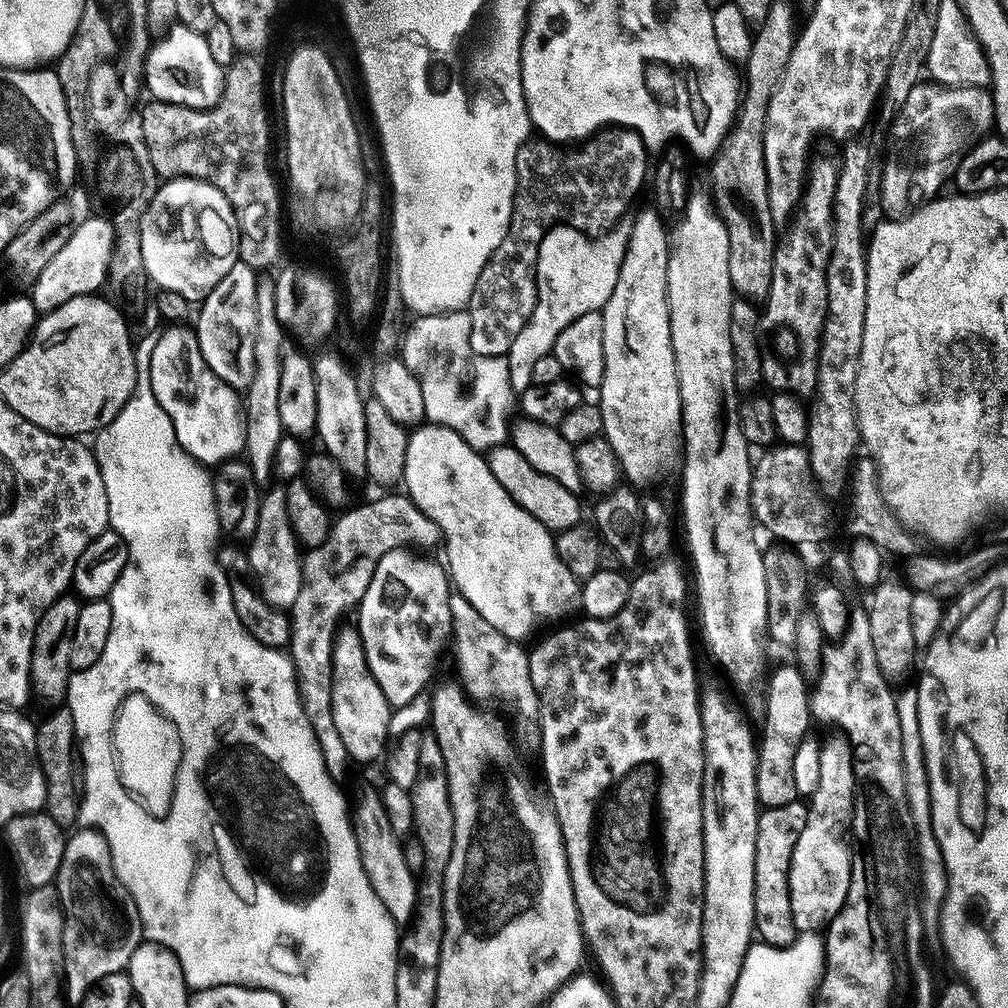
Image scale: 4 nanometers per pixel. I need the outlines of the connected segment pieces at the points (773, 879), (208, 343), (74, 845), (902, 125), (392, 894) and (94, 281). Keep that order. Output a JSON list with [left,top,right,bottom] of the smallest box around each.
[[754,799,808,948],[194,262,257,390],[54,827,142,1006],[881,83,994,218],[354,788,418,925],[30,216,116,313]]

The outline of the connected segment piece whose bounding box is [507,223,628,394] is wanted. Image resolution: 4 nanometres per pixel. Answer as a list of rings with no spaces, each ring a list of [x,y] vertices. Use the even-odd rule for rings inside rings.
[[[562,223],[545,232],[538,246],[536,306],[518,338],[514,338],[507,355],[509,386],[513,393],[526,392],[533,387],[534,362],[551,353],[558,334],[562,334],[574,318],[600,312],[610,294],[614,294],[624,247],[628,245],[628,232],[620,231],[613,230],[597,240]]]

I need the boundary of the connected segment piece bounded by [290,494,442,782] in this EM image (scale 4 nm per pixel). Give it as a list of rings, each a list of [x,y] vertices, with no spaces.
[[[380,495],[384,496],[370,501],[369,504],[360,504],[357,508],[342,513],[340,517],[337,515],[326,542],[303,553],[302,590],[298,590],[298,598],[290,609],[290,655],[292,665],[296,667],[295,688],[300,691],[300,701],[306,710],[306,718],[310,718],[314,738],[318,738],[322,762],[326,762],[330,778],[337,782],[344,782],[350,767],[346,746],[338,734],[338,726],[334,726],[332,705],[332,651],[342,624],[340,619],[351,608],[353,611],[359,605],[383,556],[407,549],[410,546],[407,544],[413,544],[416,547],[413,549],[416,550],[428,550],[424,548],[432,548],[436,543],[439,545],[442,540],[441,528],[436,521],[422,514],[411,496]]]

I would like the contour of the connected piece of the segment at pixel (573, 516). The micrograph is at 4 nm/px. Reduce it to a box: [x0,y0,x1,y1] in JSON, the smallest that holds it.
[486,446,580,534]

